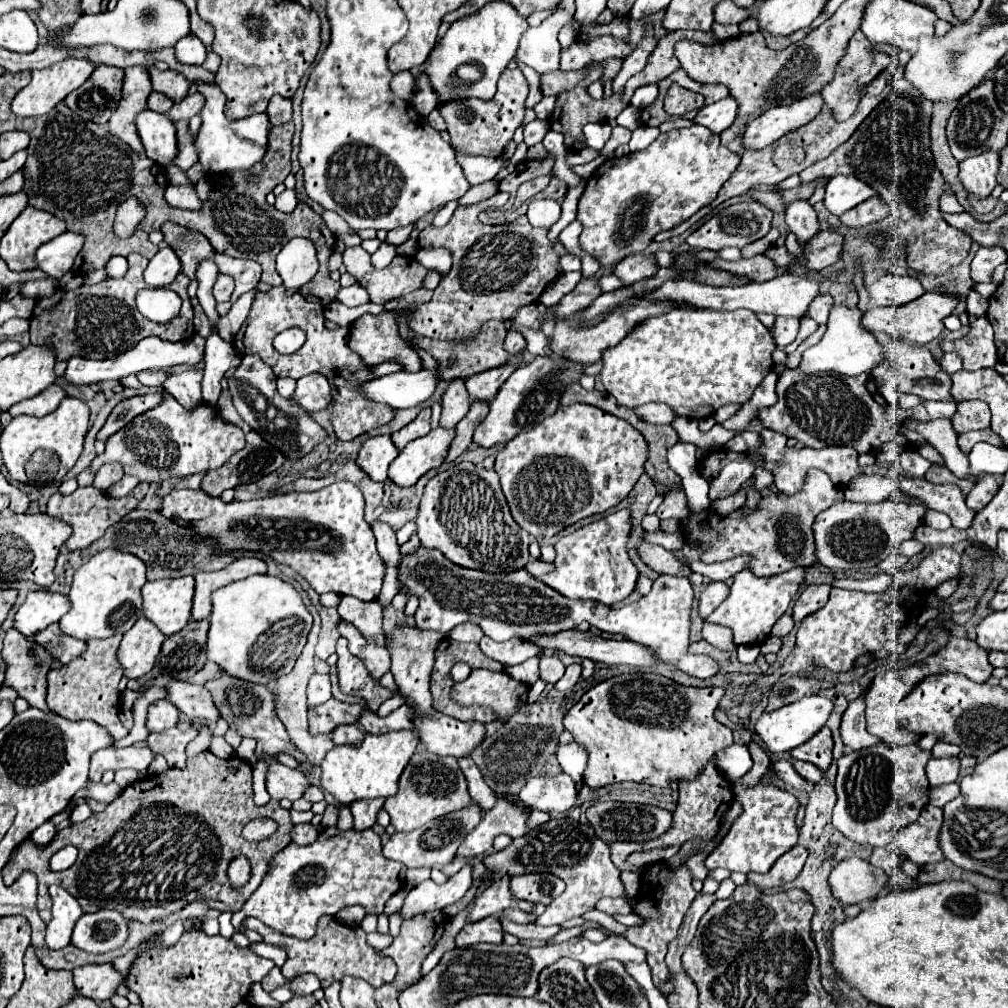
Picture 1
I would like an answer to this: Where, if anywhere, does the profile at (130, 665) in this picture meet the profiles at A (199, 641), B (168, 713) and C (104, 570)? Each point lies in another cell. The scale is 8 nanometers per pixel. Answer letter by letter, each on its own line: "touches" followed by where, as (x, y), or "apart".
A: touches (160, 649)
B: apart
C: touches (133, 624)

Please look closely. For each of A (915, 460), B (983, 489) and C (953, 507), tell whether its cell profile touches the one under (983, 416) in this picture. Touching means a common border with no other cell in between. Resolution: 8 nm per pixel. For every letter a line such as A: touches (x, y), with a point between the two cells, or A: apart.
A: apart
B: apart
C: apart

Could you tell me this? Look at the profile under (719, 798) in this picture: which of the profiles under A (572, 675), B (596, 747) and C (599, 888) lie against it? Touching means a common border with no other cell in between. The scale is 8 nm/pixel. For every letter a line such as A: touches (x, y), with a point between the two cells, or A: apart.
A: apart
B: touches (698, 774)
C: touches (612, 860)

